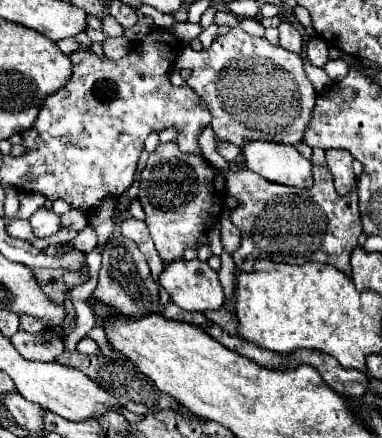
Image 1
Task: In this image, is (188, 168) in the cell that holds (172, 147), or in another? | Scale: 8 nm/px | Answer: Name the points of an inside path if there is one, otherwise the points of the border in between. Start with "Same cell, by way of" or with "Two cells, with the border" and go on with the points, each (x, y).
Same cell, by way of (181, 159)

